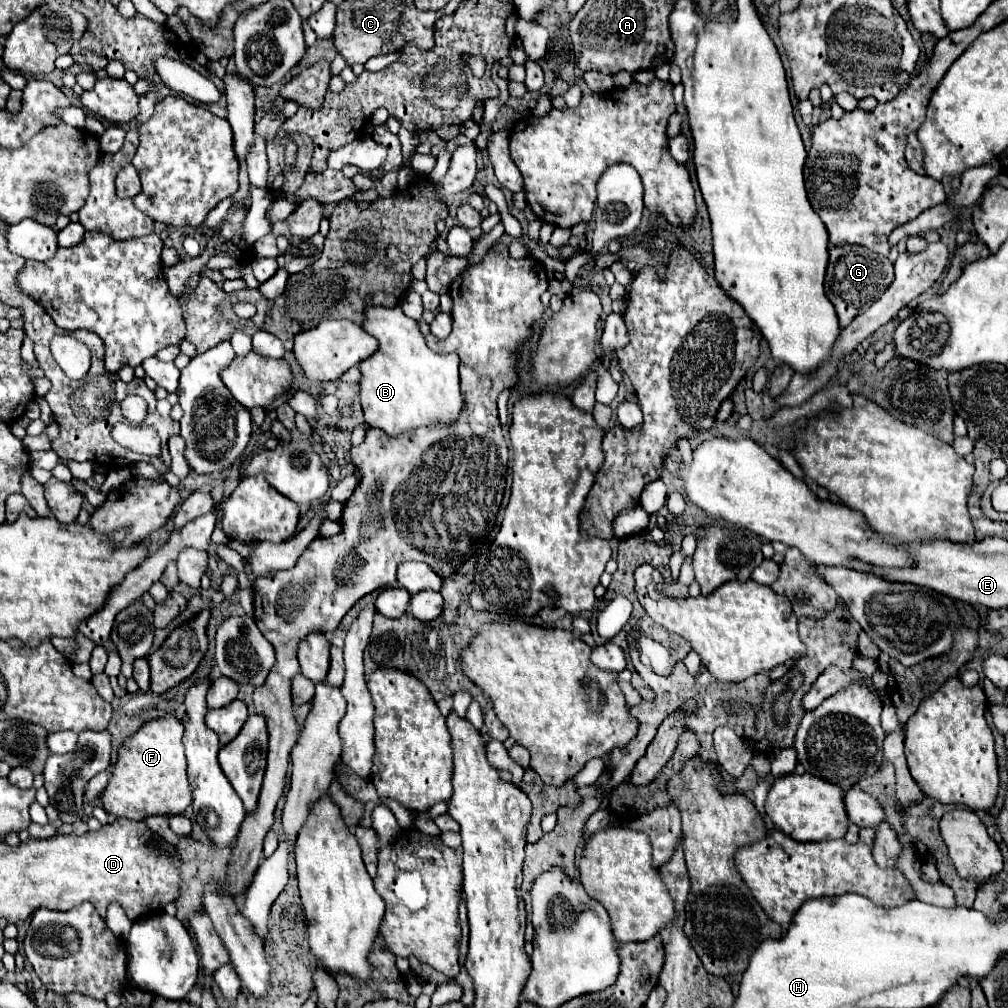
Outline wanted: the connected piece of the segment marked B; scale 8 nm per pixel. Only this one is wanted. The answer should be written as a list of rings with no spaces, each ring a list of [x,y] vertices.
[[[365,296],[363,328],[377,338],[379,348],[373,356],[359,364],[359,400],[363,406],[365,422],[373,428],[381,428],[395,436],[405,430],[415,430],[419,426],[447,426],[455,422],[461,410],[459,392],[459,356],[435,354],[419,330],[419,324],[405,316],[401,306],[385,308],[373,306],[371,296]]]

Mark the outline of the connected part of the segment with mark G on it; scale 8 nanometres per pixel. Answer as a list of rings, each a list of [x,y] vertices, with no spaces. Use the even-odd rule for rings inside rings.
[[[855,244],[829,248],[825,294],[835,306],[839,328],[845,328],[871,302],[881,298],[881,294],[891,286],[891,282],[893,282],[893,262],[887,256],[875,254],[873,250],[867,250],[865,246],[855,246]]]

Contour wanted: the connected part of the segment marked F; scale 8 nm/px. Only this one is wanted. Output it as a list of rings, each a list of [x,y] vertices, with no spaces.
[[[163,716],[145,722],[121,744],[109,784],[99,796],[105,812],[129,820],[143,820],[153,814],[171,816],[185,812],[185,808],[193,802],[193,796],[181,742],[183,732],[185,728],[175,716]]]

